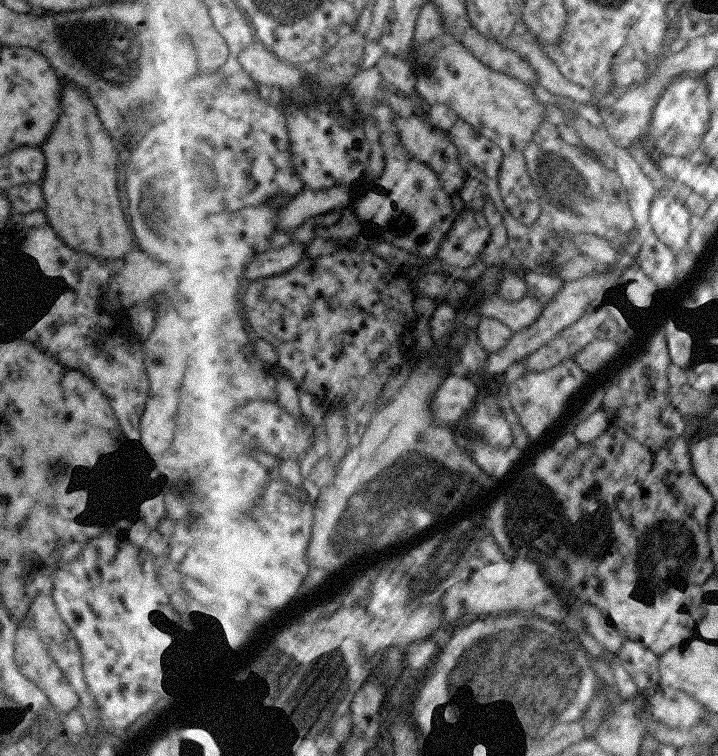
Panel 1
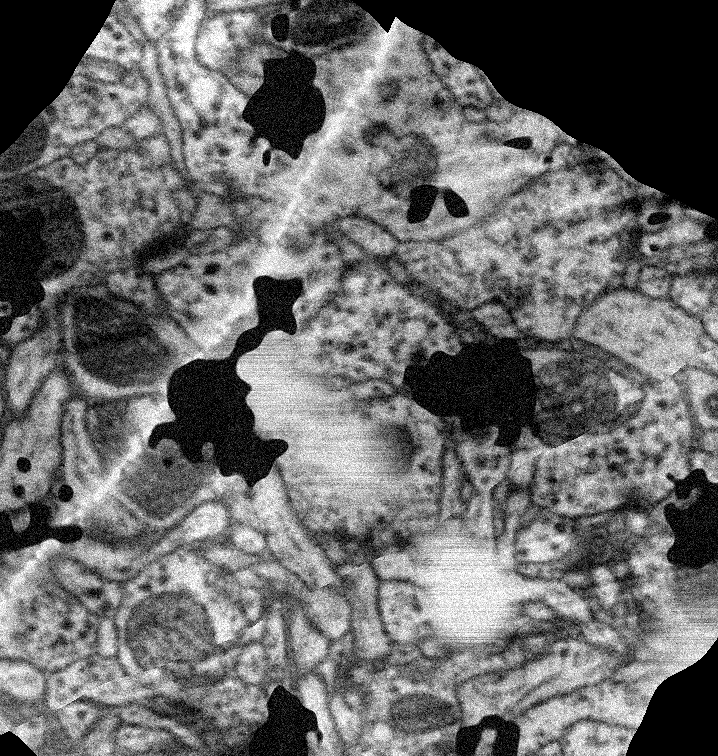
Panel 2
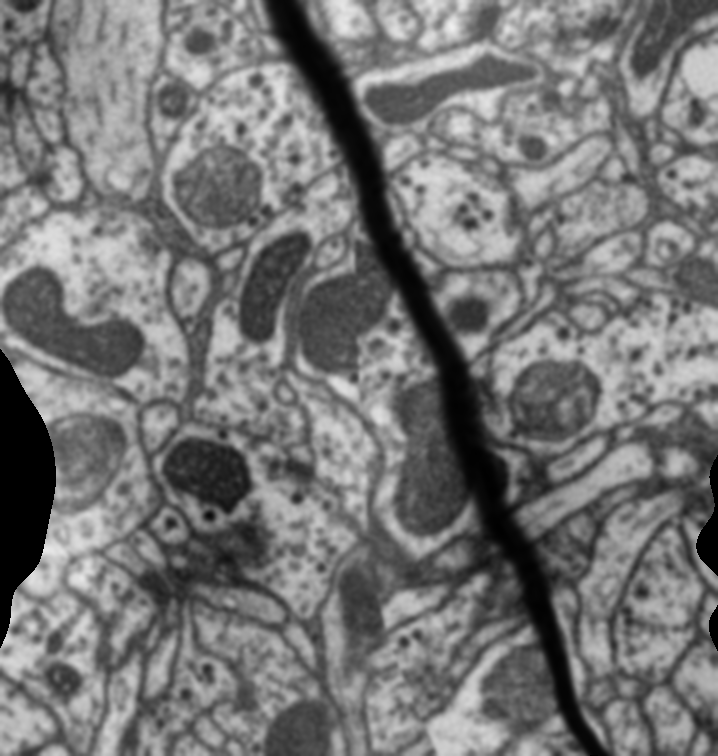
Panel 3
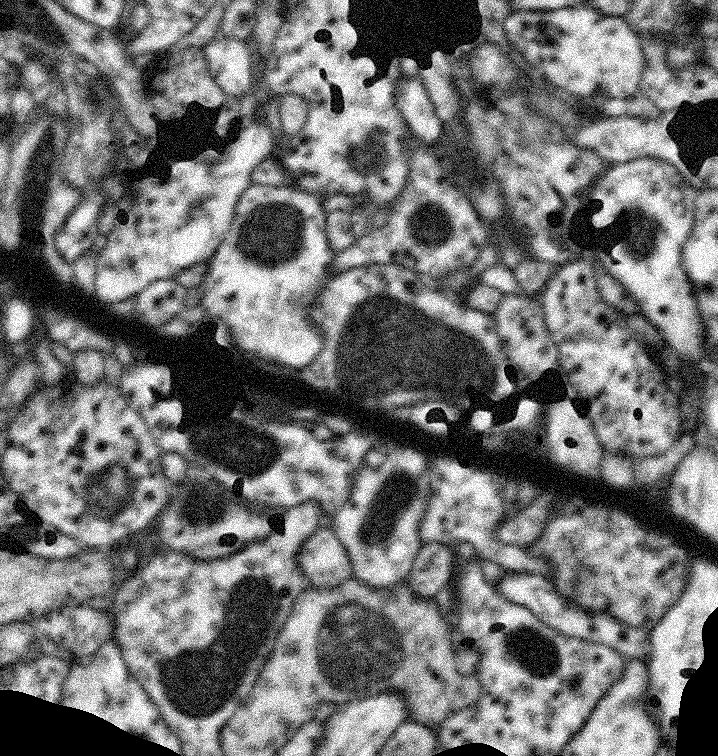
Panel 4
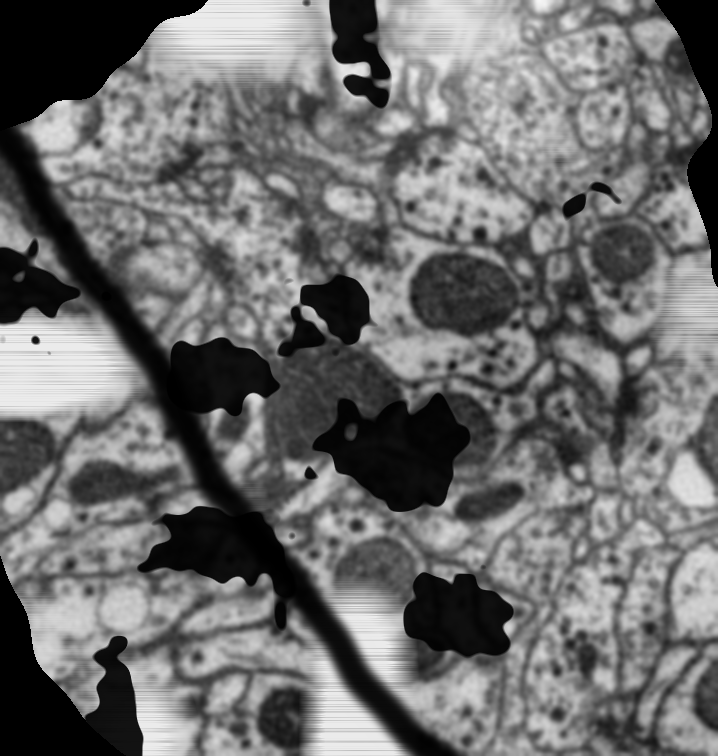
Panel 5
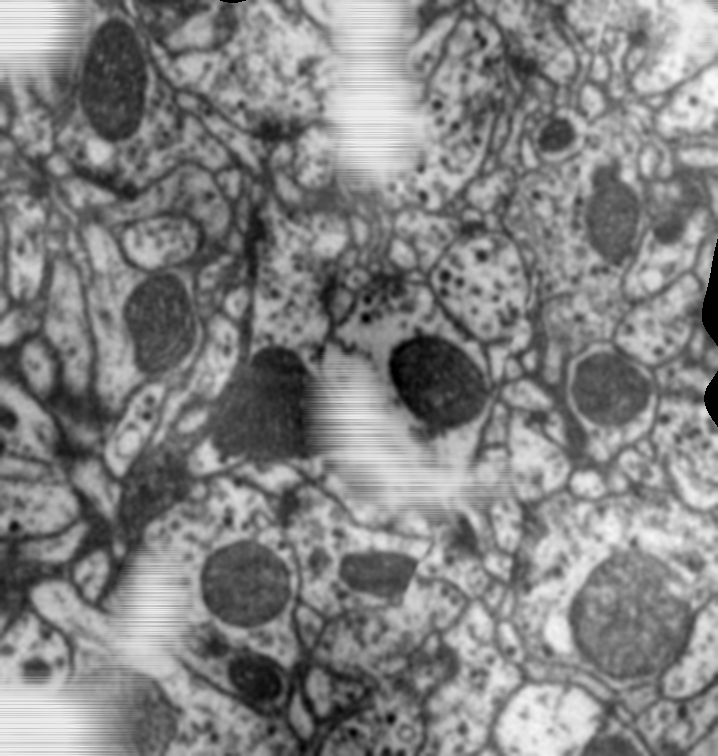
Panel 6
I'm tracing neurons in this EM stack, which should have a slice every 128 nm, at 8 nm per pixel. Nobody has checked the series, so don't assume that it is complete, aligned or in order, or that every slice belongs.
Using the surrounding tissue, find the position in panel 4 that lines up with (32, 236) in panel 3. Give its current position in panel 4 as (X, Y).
(128, 673)

